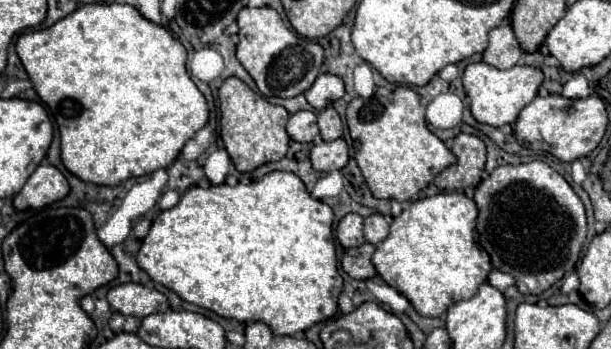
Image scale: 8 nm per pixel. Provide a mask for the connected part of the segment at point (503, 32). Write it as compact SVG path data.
M501 23L489 33L489 45L483 51L483 61L497 67L497 69L509 69L517 65L523 57L523 49L519 41L513 35L513 29L509 23Z

